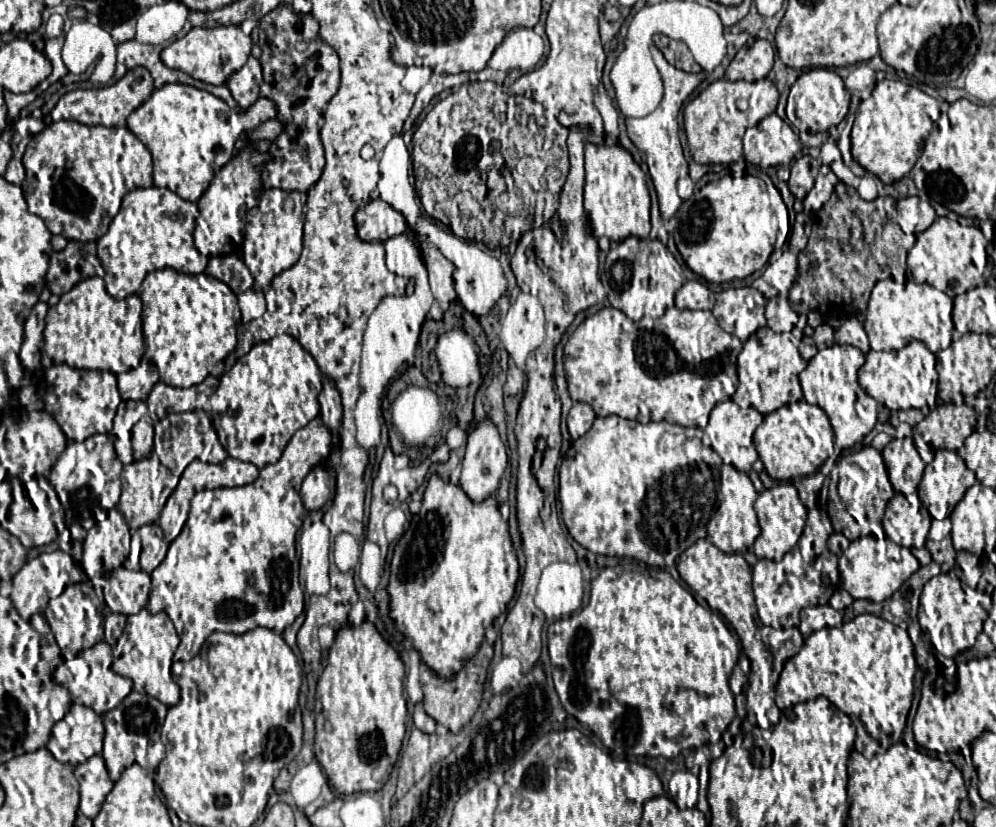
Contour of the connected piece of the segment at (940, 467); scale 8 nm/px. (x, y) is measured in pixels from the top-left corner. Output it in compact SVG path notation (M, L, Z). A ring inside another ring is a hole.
M936 452L932 464L926 466L918 496L932 518L948 518L964 492L978 480L956 452Z

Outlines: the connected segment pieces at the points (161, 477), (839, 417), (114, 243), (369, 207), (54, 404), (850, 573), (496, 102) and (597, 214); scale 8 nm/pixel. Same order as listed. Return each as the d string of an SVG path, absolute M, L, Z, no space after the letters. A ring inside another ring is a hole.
M154 450L150 455L152 456L142 459L140 462L132 462L132 464L124 466L124 472L122 472L122 496L118 502L118 510L126 518L130 530L136 530L140 526L146 526L146 524L152 524L154 520L158 520L164 504L181 477L181 475L174 476L170 470L168 471Z
M834 344L830 348L824 348L808 362L806 370L800 372L800 384L802 384L802 390L804 390L806 402L816 404L826 412L826 416L832 424L834 436L836 436L836 444L840 448L850 448L856 442L862 442L862 438L874 428L878 402L864 400L864 404L862 404L858 400L858 394L852 390L852 386L846 380L846 370L842 366L842 356L864 356L864 354L854 346Z
M150 186L128 192L108 232L98 240L98 258L106 270L104 282L108 294L116 300L138 294L146 274L162 268L184 274L202 274L208 258L204 258L192 242L196 216L198 208L194 202L182 200L166 188Z
M372 200L356 212L358 236L366 242L384 242L408 230L404 216L384 200Z
M66 364L52 366L44 372L44 402L46 412L60 424L64 434L83 442L94 434L108 434L122 399L118 391L117 375L100 370L76 370Z
M872 535L852 540L838 562L842 588L848 590L852 598L866 598L874 602L884 602L886 598L890 598L918 568L920 562L914 558L914 554L904 546L892 544L892 540L886 536L883 540Z
M470 82L470 84L464 84L460 86L456 92L452 92L448 98L440 100L430 112L428 116L422 120L422 124L416 128L414 136L412 136L412 164L414 164L414 178L416 178L416 192L420 196L420 202L426 210L428 216L432 216L434 220L442 222L448 230L452 230L456 236L462 236L466 240L476 240L476 242L484 242L488 248L496 248L496 246L508 246L512 242L512 234L515 233L515 239L518 239L521 235L544 224L544 214L546 218L552 216L558 208L558 198L560 198L560 190L562 190L562 184L568 176L568 150L566 150L566 134L560 132L556 134L558 130L550 130L548 124L544 124L542 116L540 116L540 130L512 130L510 122L508 122L508 116L506 116L506 96L504 92L498 90L498 86L494 82Z
M586 146L586 186L584 186L584 210L590 220L592 234L596 238L606 236L610 240L626 240L628 236L636 236L640 240L650 234L650 196L644 180L644 172L634 162L634 158L622 146Z

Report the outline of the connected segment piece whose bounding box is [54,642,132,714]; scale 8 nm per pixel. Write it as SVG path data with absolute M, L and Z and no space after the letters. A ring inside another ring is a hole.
M98 642L96 646L80 652L74 660L62 662L54 672L54 680L70 692L72 702L90 706L98 714L112 710L132 692L132 680L112 672L112 648L106 642ZM80 668L84 668L84 672L80 672Z

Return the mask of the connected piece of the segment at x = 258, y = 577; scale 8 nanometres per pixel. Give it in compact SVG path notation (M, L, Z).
M318 416L308 426L294 432L282 452L282 458L270 466L264 466L252 484L196 492L192 498L190 516L180 536L170 544L162 564L151 573L152 587L146 607L152 614L164 611L172 620L180 636L180 646L174 660L192 660L198 656L202 644L212 632L244 634L264 626L276 634L282 634L284 628L302 614L304 594L298 584L298 558L294 548L296 532L306 514L300 500L300 484L314 466L330 458L332 450L334 438Z

